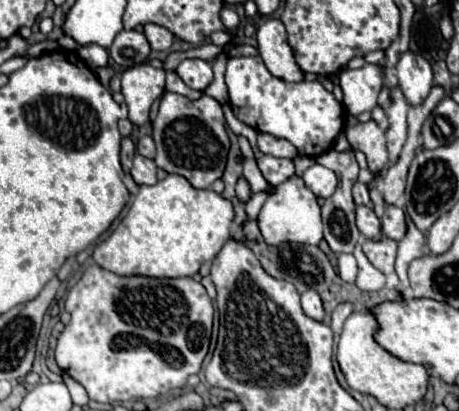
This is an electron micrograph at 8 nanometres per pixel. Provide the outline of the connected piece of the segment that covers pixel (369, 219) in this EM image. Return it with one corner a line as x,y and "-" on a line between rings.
364,205
356,207
356,227
360,229
362,235
366,235
370,239
378,239
378,235
380,235
380,221
378,221
378,217
374,215
372,209
368,209

